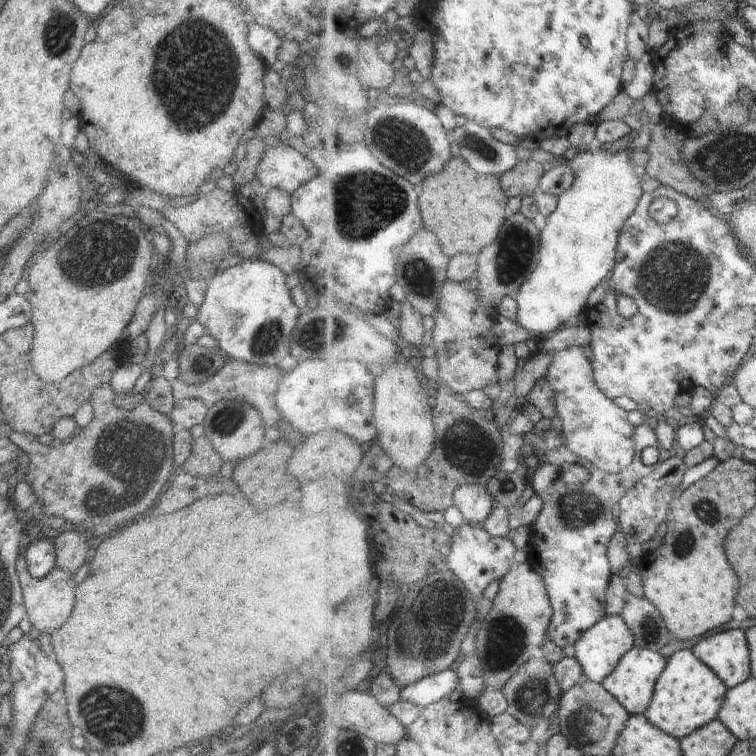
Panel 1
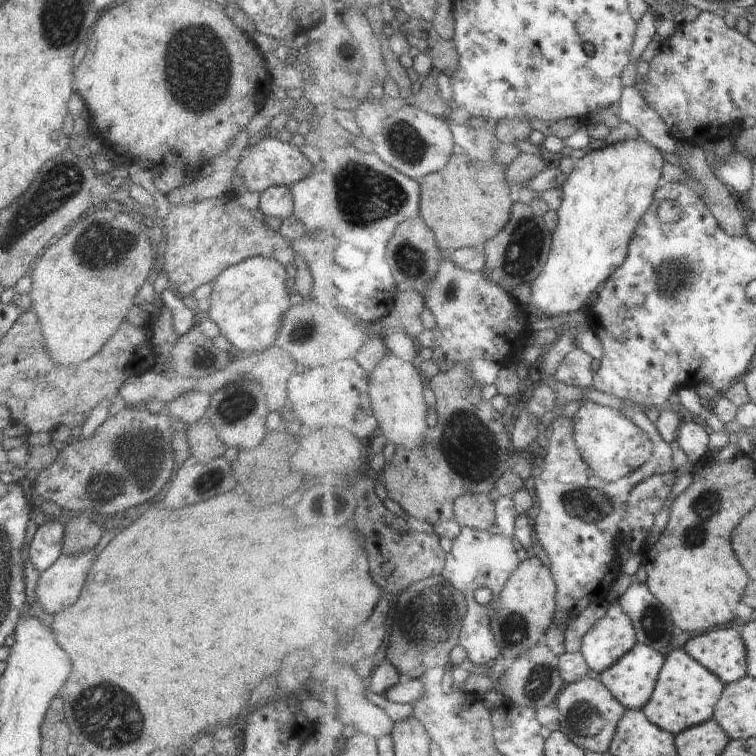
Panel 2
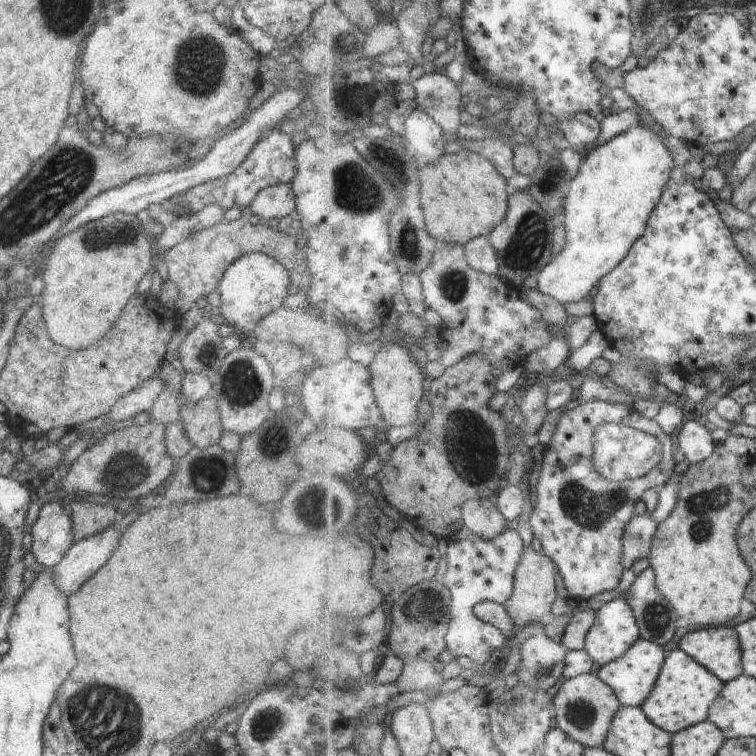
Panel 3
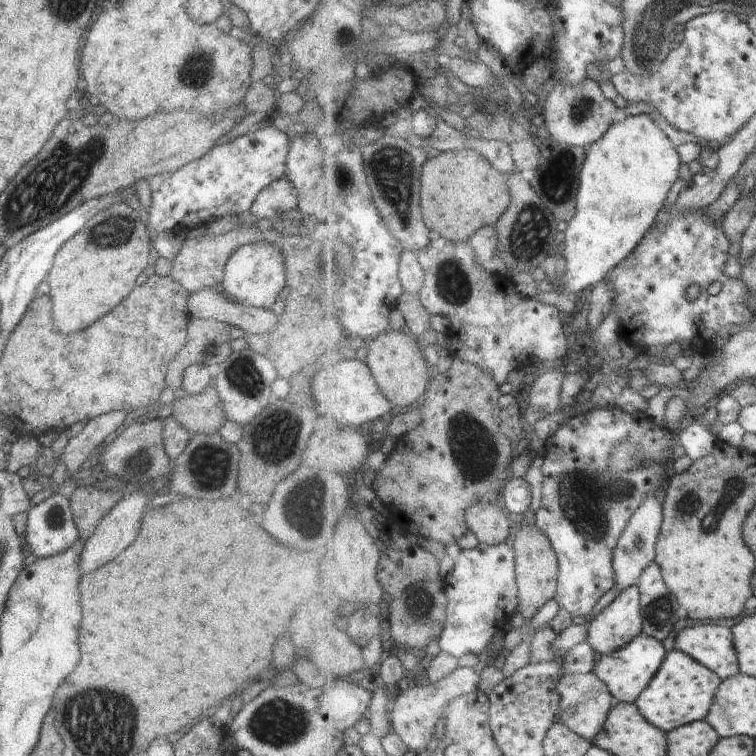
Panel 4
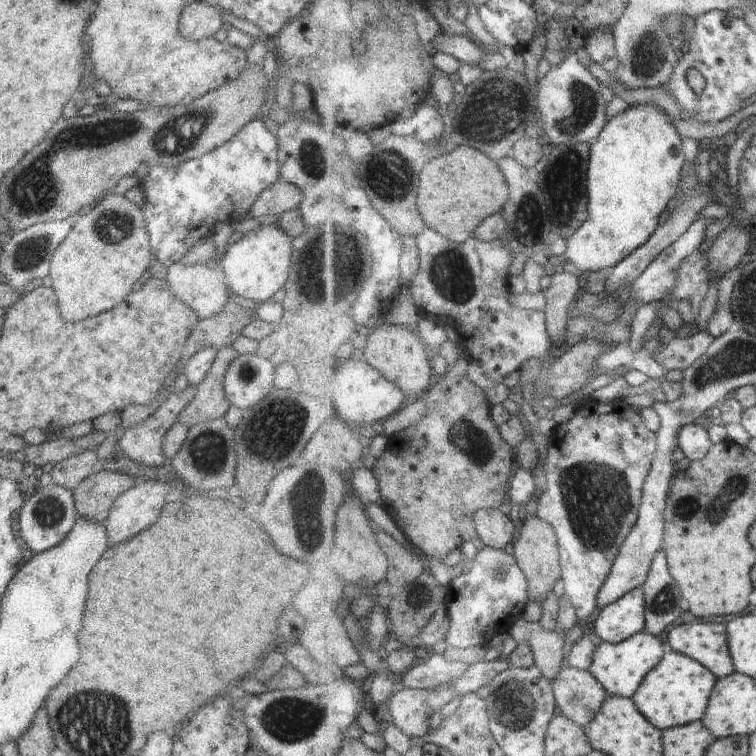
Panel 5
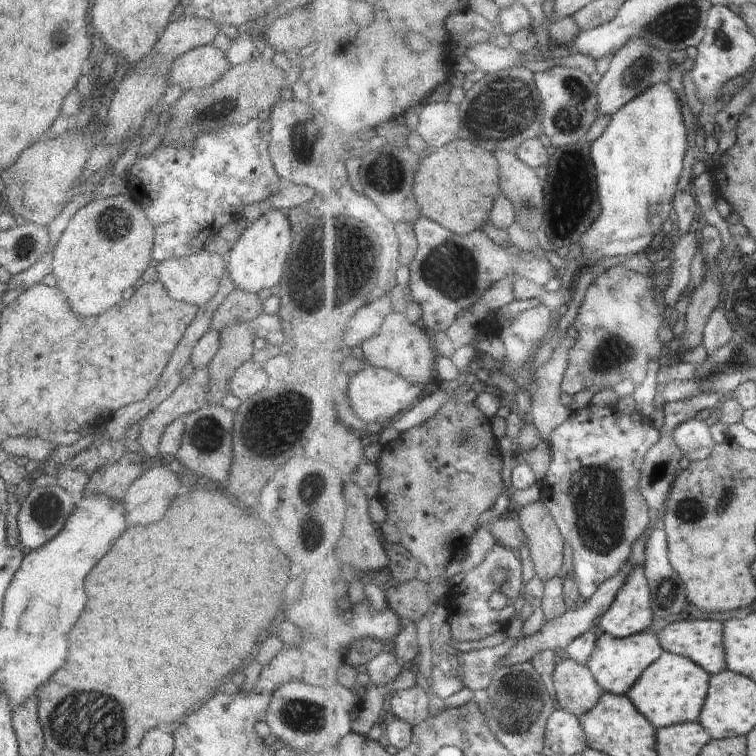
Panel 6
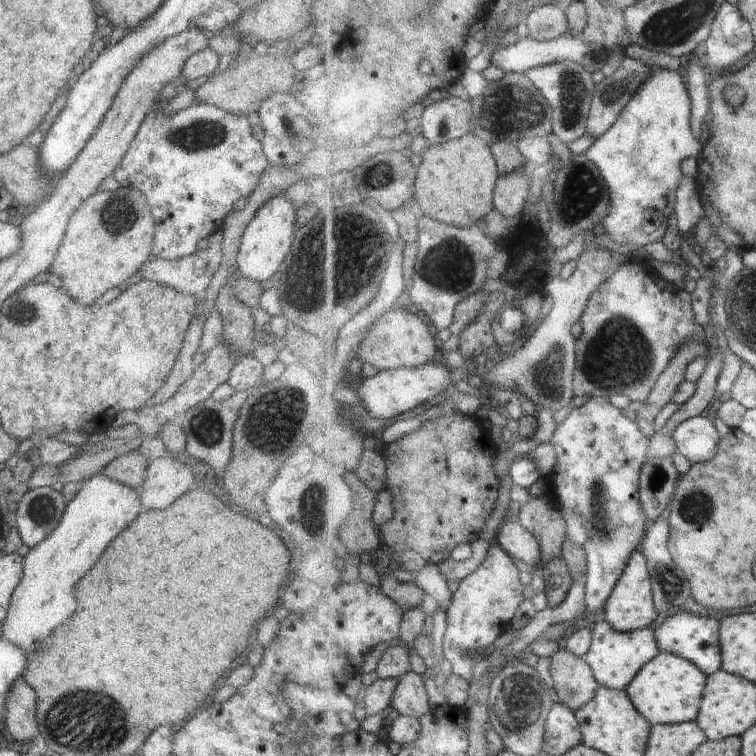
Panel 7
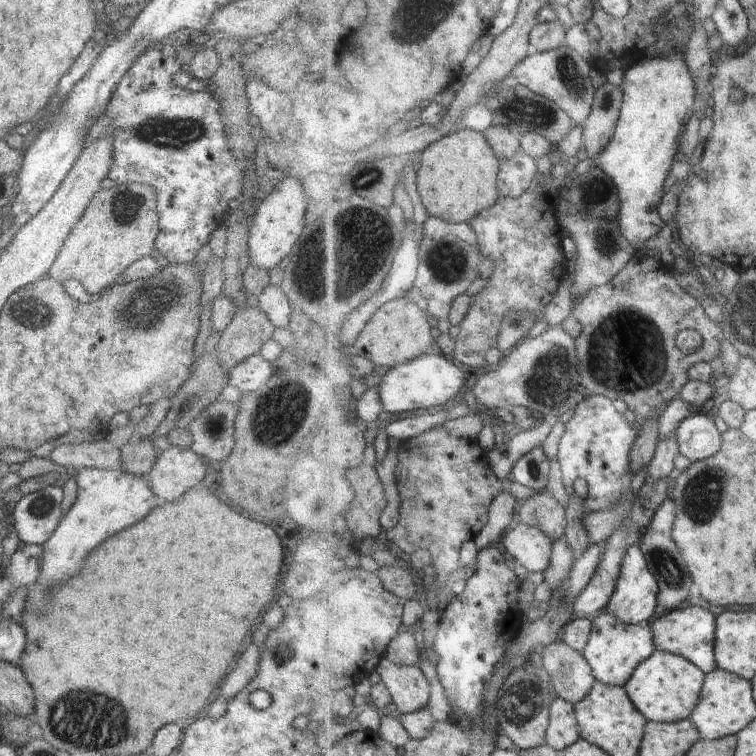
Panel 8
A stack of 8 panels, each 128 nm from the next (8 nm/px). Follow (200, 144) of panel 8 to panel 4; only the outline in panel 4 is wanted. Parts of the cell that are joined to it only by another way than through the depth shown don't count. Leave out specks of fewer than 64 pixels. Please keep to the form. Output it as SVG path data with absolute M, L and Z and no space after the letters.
M274 126L260 128L259 130L251 128L244 135L240 135L239 137L236 137L233 140L224 142L224 144L220 144L215 147L212 147L204 156L201 156L199 159L193 160L192 162L185 164L184 166L182 166L182 168L179 168L178 170L149 176L146 180L148 182L148 186L150 186L152 203L150 204L150 207L146 208L147 214L145 216L145 219L147 220L146 226L147 226L147 231L149 232L149 238L151 242L153 242L153 240L161 232L173 232L176 234L183 234L183 236L186 236L185 234L187 231L189 231L195 226L198 226L199 224L201 225L204 225L205 223L212 224L213 222L214 223L216 222L215 221L216 218L226 217L228 215L238 216L239 214L242 214L242 212L246 212L246 210L249 210L249 208L252 206L252 203L254 202L254 199L256 198L256 195L263 188L266 188L266 186L268 186L270 183L273 183L274 181L285 178L285 174L287 171L286 161L287 161L287 154L289 149L288 134L289 132L283 133Z

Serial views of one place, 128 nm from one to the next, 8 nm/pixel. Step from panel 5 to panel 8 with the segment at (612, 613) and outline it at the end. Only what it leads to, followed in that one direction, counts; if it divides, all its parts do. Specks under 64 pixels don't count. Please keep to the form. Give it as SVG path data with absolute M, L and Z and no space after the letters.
M640 543L634 544L627 552L621 579L618 581L617 591L614 593L608 610L612 611L620 620L631 625L647 623L656 614L660 594L661 584L658 582L653 569L649 567L649 559L646 553Z

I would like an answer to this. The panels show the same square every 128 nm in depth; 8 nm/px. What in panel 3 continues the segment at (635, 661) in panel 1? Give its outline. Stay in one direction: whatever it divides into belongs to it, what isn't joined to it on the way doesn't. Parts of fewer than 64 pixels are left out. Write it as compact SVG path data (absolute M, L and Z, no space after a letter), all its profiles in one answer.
M641 637L622 658L599 667L597 673L617 692L624 707L642 707L657 687L668 653L661 644Z

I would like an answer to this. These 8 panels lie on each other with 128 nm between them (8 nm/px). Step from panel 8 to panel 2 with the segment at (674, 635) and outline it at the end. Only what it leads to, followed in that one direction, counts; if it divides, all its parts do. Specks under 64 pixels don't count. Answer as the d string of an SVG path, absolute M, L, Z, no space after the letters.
M720 628L700 633L685 646L706 668L717 673L726 685L749 675L749 648L741 628Z

